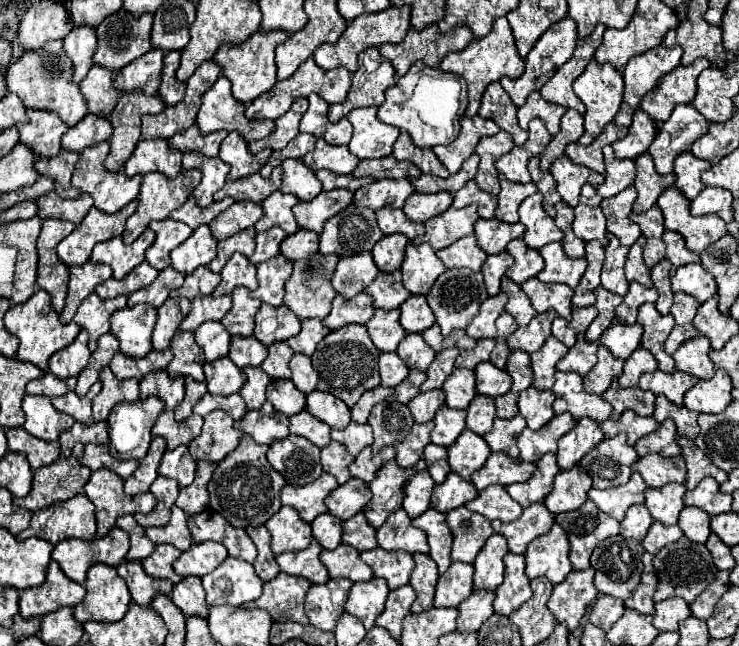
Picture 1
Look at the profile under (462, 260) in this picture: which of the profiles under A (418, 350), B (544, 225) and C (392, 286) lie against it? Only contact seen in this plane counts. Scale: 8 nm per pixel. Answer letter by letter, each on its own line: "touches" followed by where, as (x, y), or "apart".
A: apart
B: apart
C: apart

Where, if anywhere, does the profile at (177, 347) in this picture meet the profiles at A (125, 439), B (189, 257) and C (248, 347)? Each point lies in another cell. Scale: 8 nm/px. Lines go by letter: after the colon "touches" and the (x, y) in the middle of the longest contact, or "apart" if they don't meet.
A: apart
B: apart
C: apart

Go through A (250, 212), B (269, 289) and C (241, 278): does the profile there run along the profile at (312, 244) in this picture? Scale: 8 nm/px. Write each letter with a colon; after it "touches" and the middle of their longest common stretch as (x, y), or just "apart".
A: apart
B: touches (285, 258)
C: apart

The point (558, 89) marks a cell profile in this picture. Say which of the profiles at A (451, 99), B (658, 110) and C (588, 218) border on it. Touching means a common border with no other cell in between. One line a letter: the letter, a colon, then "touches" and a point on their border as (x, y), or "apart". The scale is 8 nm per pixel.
A: apart
B: apart
C: apart

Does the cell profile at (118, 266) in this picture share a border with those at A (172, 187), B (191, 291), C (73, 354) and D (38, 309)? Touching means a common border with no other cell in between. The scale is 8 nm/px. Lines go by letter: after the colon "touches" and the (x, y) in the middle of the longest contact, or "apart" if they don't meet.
A: touches (135, 240)
B: apart
C: apart
D: apart

